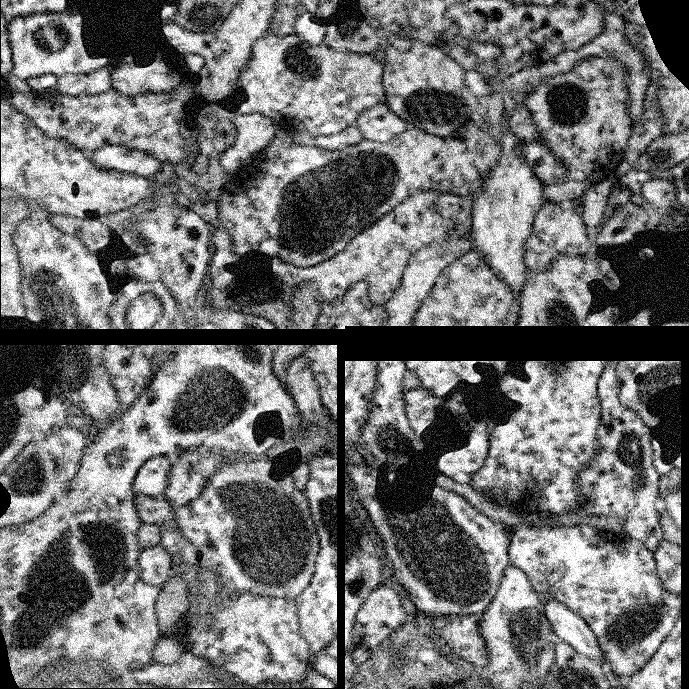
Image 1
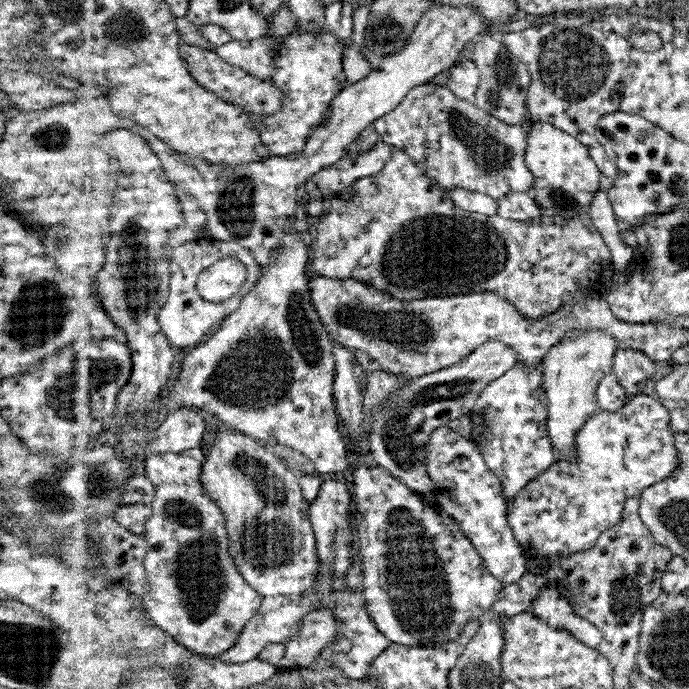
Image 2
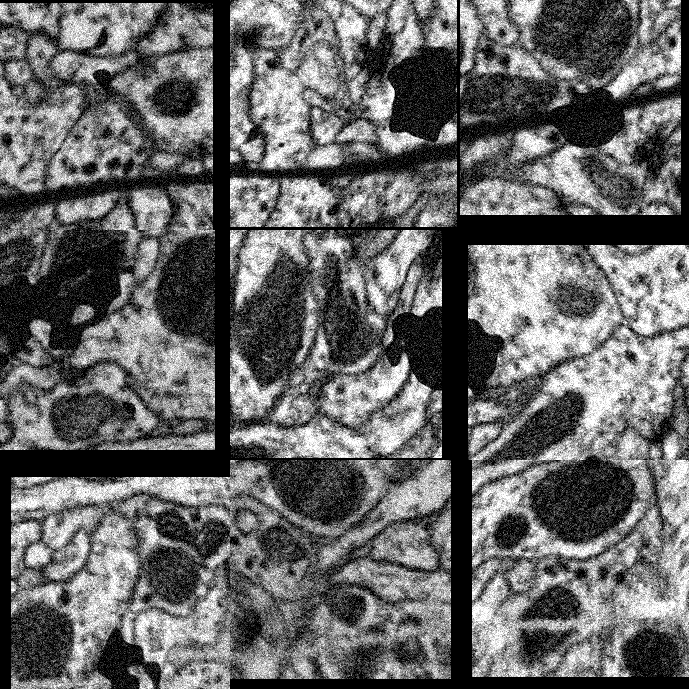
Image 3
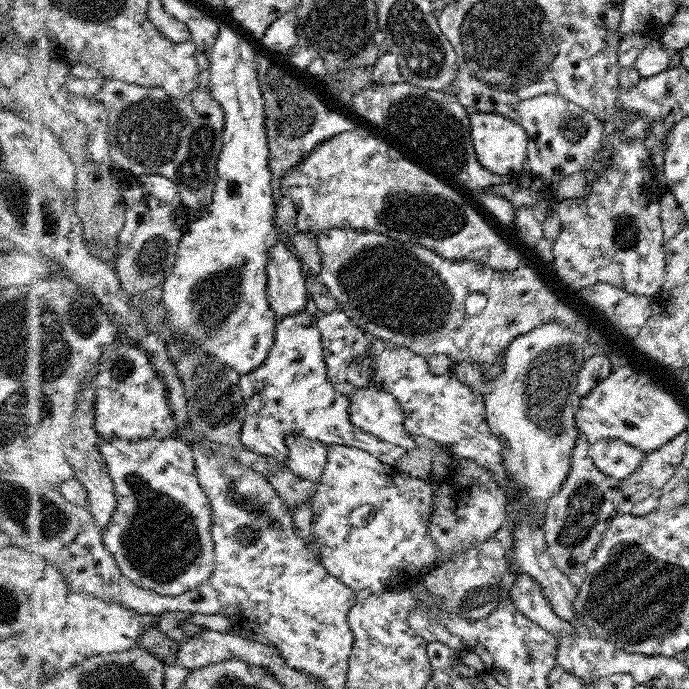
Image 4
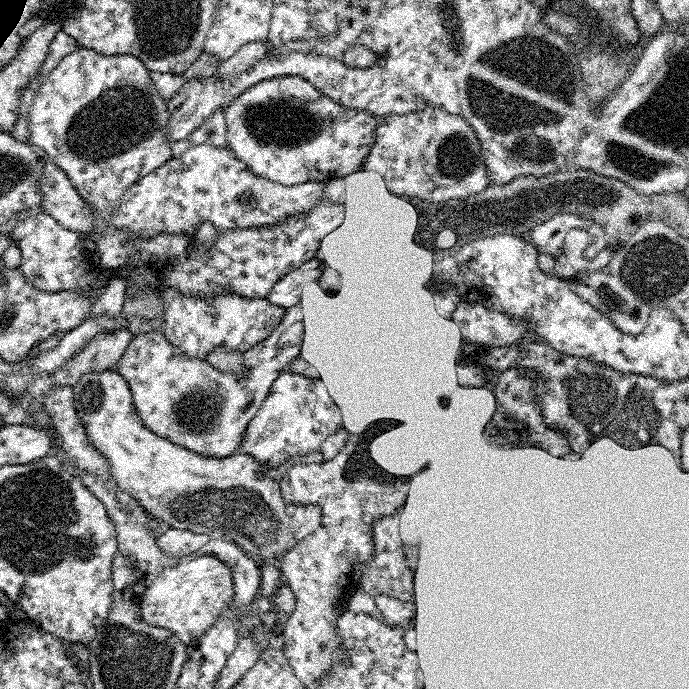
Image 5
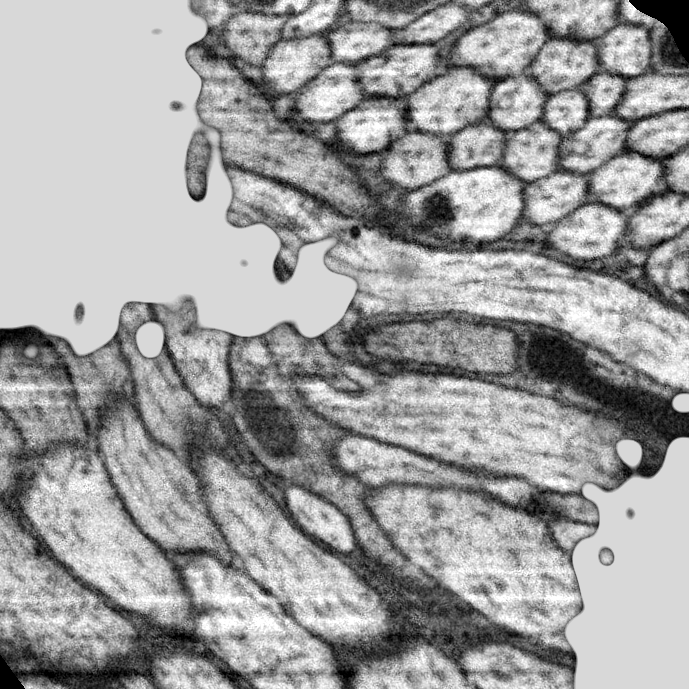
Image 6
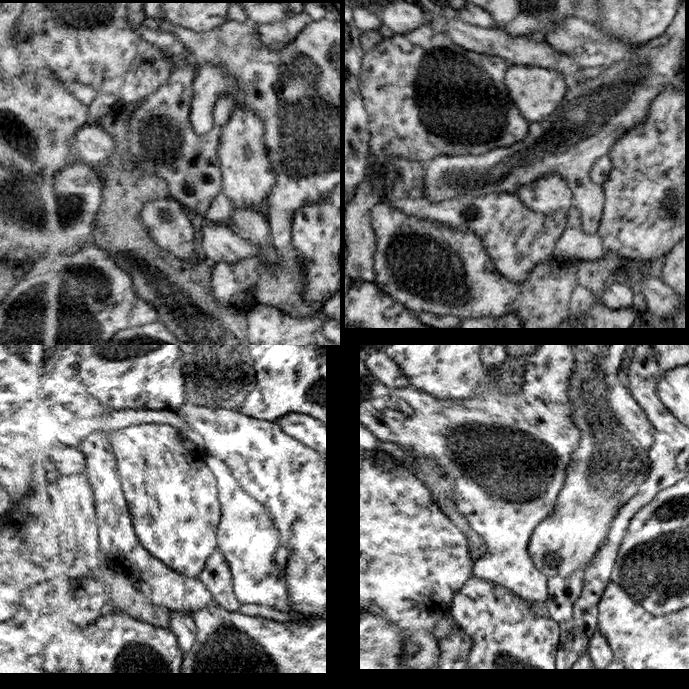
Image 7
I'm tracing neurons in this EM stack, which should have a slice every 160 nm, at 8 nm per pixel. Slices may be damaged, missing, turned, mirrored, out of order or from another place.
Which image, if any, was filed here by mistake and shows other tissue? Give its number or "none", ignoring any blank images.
6

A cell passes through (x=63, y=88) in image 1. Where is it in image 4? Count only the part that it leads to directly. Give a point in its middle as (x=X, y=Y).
(x=149, y=134)

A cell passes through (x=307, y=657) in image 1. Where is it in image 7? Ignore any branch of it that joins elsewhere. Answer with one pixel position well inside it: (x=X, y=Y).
(x=173, y=499)

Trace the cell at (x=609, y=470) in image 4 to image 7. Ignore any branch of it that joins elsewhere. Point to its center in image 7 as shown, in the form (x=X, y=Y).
(x=627, y=413)

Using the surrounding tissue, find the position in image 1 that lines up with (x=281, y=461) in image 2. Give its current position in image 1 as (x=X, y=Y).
(x=261, y=465)

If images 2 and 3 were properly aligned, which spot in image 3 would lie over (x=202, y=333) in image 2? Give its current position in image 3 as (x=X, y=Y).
(x=306, y=536)

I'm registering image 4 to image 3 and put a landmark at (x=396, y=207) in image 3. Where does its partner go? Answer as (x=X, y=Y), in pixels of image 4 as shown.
(x=447, y=414)

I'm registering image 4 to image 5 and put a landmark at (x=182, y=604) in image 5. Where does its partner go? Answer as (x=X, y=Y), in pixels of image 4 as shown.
(x=654, y=420)

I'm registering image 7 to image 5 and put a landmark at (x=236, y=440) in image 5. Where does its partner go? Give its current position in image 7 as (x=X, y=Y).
(x=523, y=418)

